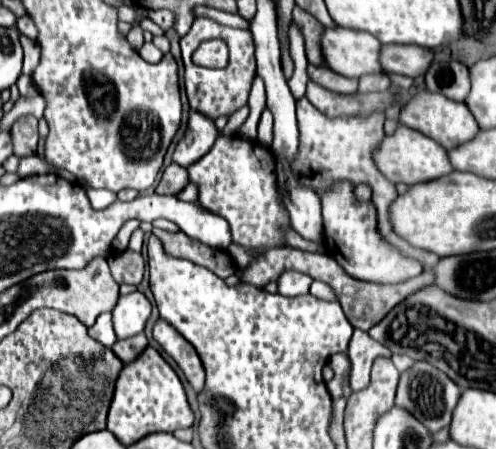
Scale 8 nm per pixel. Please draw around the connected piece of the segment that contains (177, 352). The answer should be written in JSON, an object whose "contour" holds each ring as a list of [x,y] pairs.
{"contour":[[[159,318],[155,322],[153,338],[177,362],[177,366],[183,370],[183,374],[185,374],[187,382],[193,386],[193,390],[199,392],[205,384],[205,370],[203,370],[203,364],[201,364],[195,348],[163,318]]]}

